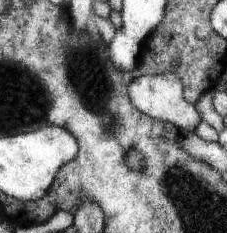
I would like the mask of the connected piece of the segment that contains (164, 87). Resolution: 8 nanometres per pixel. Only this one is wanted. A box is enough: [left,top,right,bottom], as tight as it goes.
[127,72,200,132]

